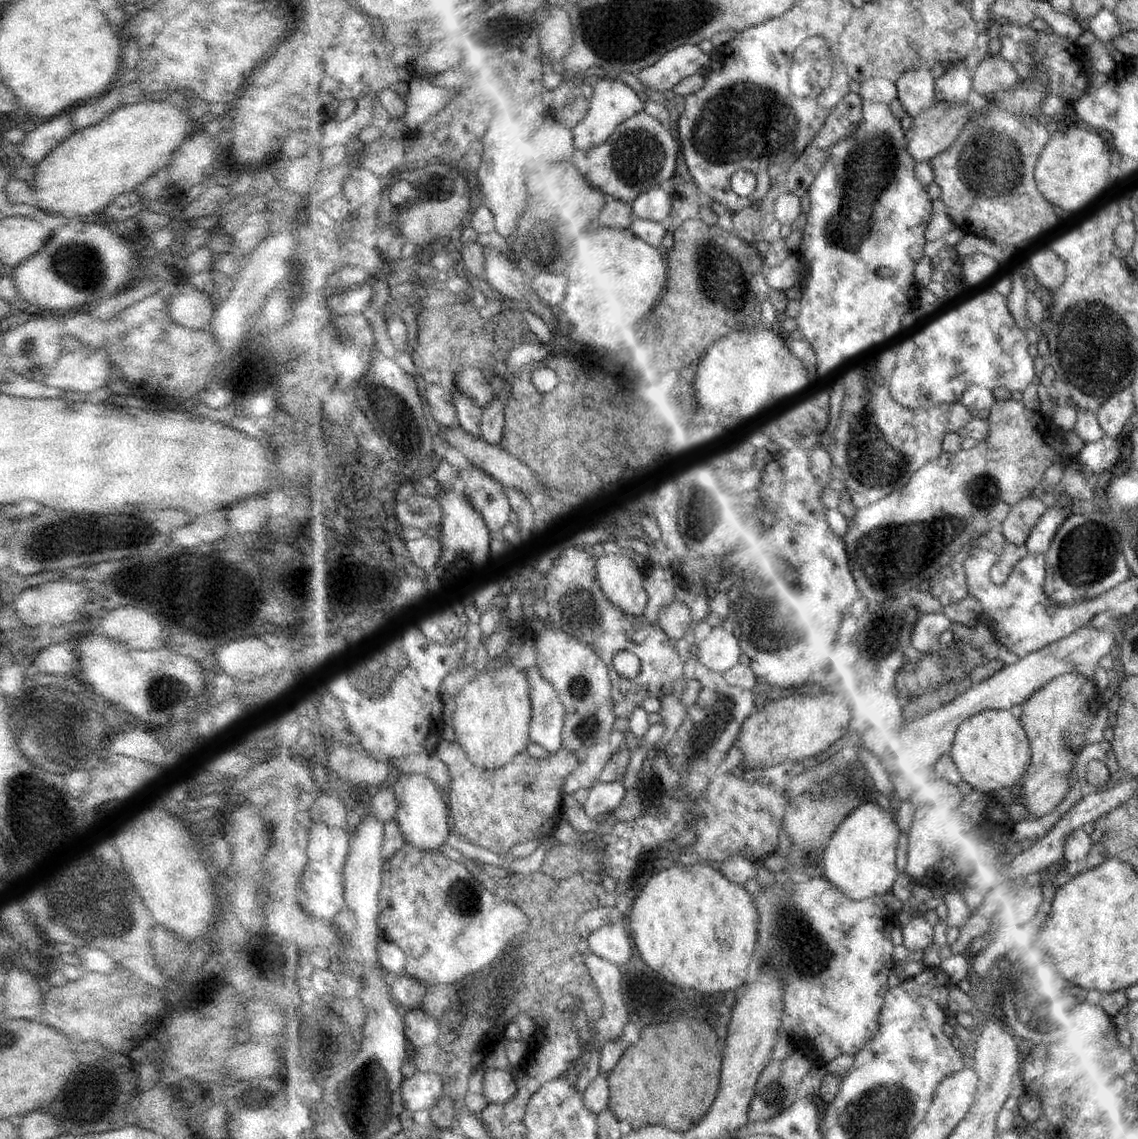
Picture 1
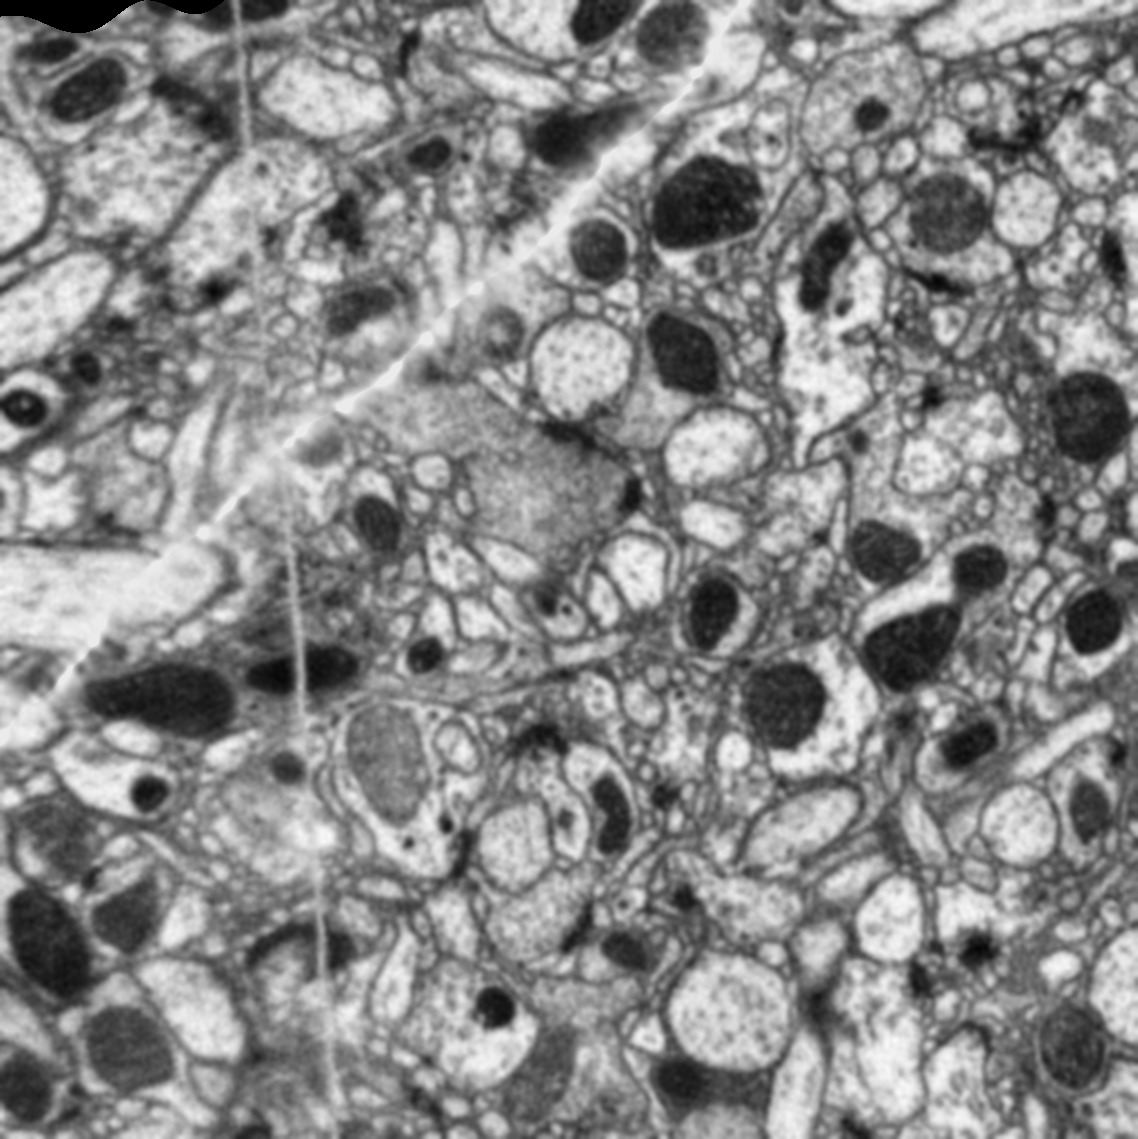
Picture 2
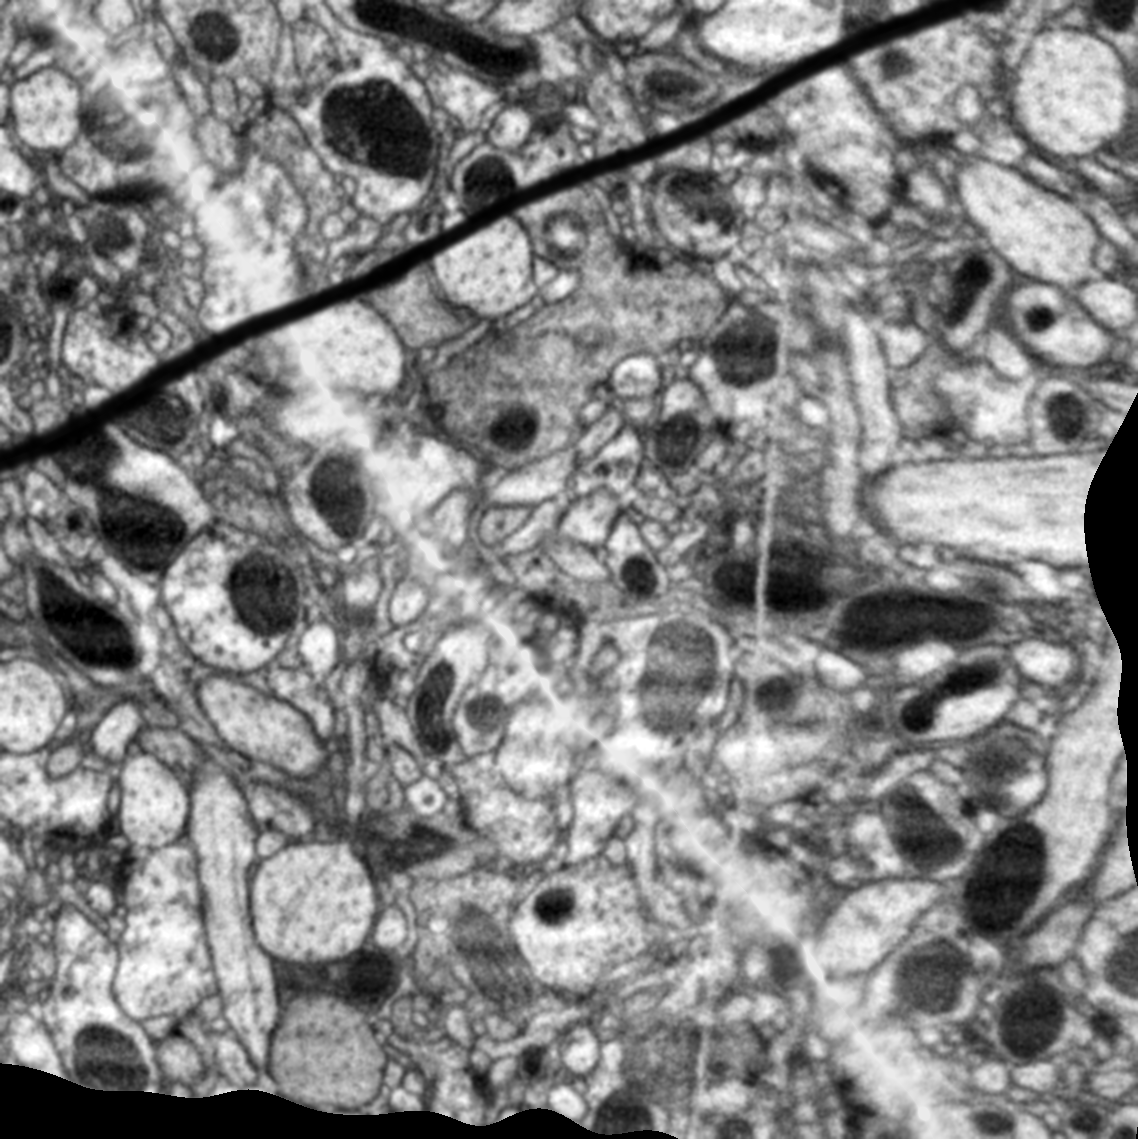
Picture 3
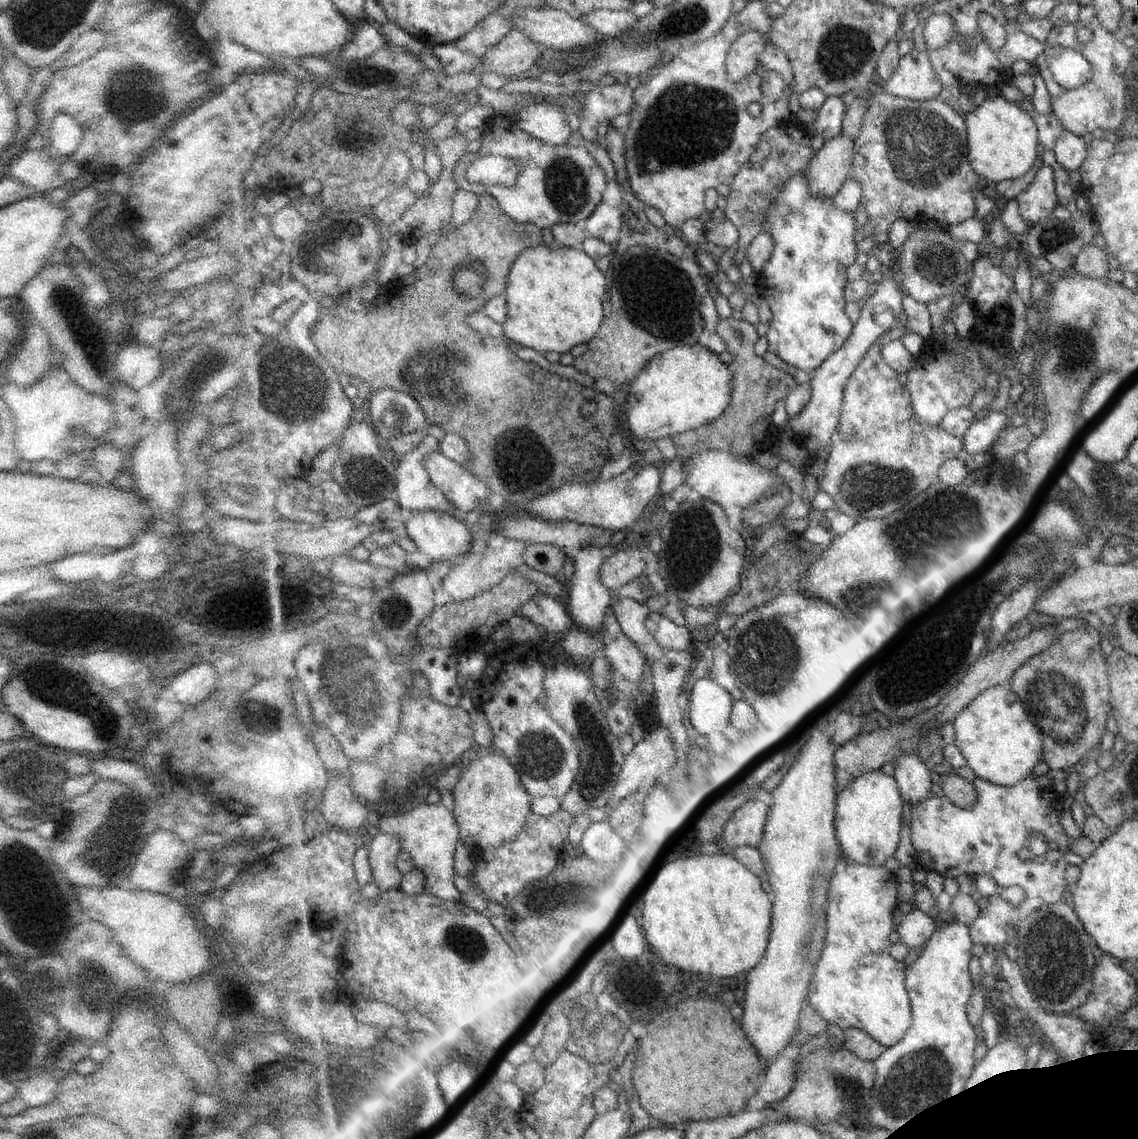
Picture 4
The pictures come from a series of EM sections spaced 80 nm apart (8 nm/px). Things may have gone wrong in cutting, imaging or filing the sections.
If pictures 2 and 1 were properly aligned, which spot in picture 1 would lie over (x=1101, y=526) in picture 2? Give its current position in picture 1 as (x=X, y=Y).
(x=1101, y=460)

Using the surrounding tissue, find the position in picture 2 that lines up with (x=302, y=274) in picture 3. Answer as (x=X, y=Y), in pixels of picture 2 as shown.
(x=781, y=339)

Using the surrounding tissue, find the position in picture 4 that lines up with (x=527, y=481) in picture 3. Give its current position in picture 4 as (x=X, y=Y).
(x=510, y=514)

